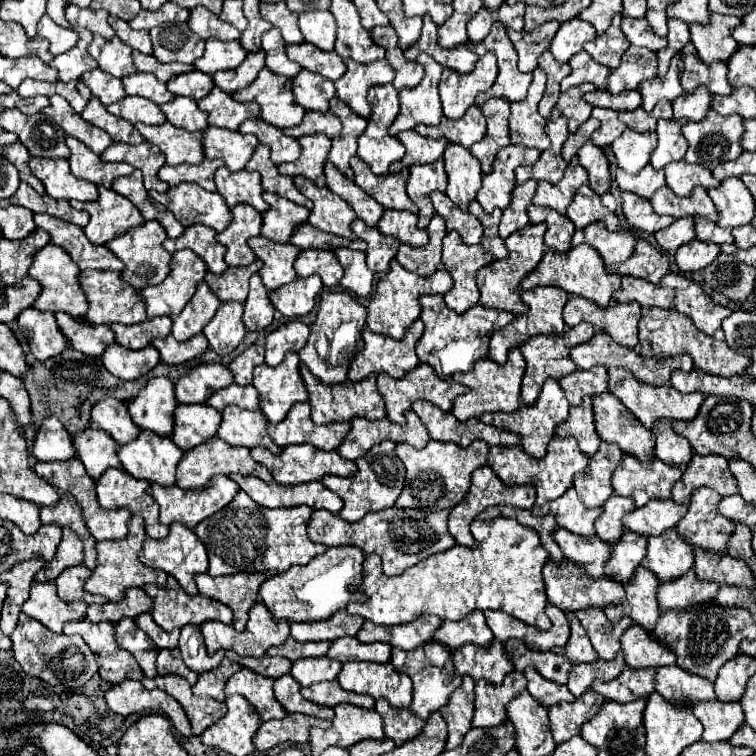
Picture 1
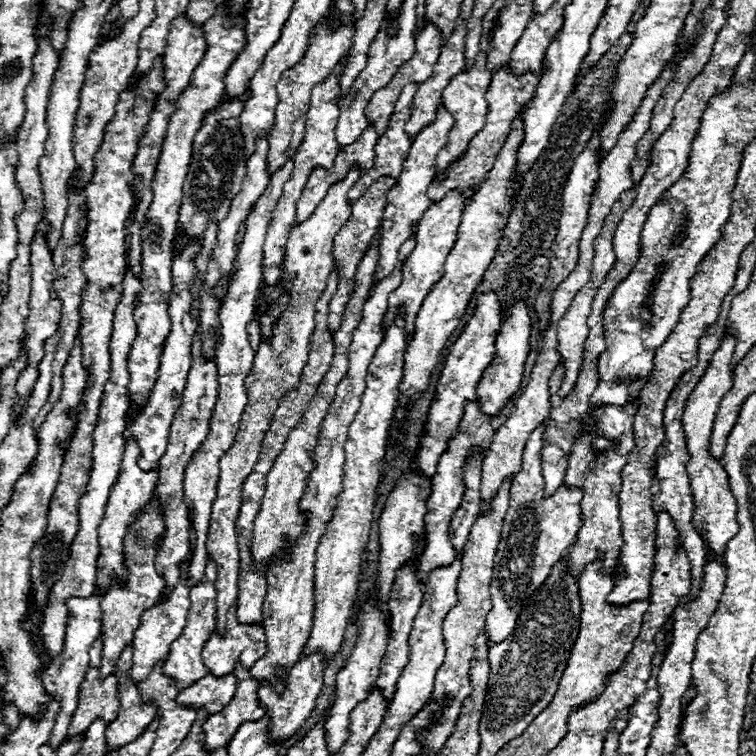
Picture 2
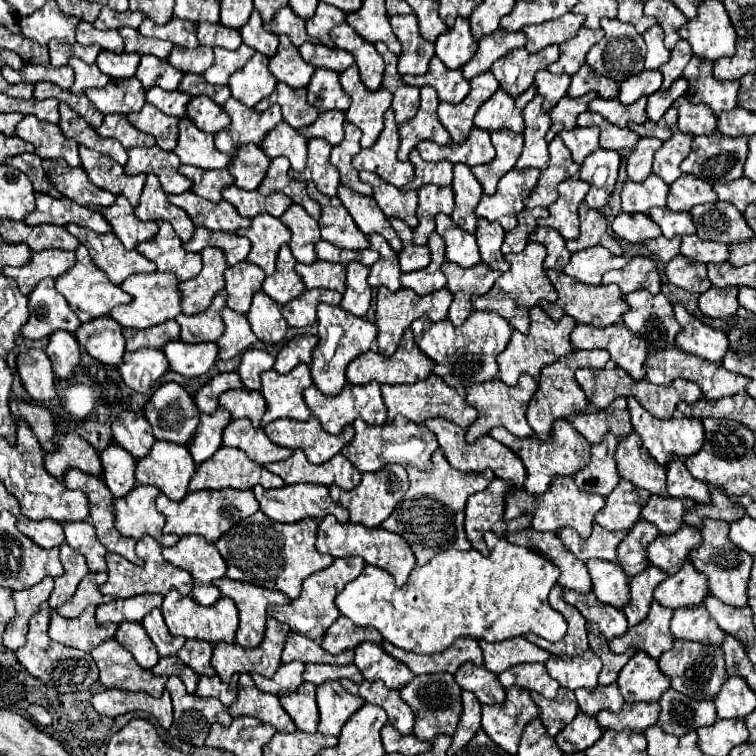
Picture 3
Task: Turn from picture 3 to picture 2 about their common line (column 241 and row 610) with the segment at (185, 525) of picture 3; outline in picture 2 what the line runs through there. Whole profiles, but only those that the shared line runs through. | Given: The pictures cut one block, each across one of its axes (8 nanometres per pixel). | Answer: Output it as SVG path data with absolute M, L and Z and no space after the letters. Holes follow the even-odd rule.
M546 422L540 424L530 434L528 444L524 448L522 468L512 480L510 508L504 518L498 552L494 556L494 578L490 584L492 610L486 616L486 628L484 628L488 636L488 648L506 640L512 634L522 606L550 576L552 566L560 562L560 558L564 558L566 554L564 550L568 550L574 544L576 532L580 528L580 500L582 500L580 488L568 490L566 486L560 486L558 492L554 492L550 498L544 498L544 492L542 492L544 478L542 478L542 462L540 462L544 428L546 428Z

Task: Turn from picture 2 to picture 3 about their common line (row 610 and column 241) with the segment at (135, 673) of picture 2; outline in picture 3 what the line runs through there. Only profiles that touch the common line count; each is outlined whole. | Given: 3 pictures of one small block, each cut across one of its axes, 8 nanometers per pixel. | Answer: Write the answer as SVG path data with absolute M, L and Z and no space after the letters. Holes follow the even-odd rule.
M246 144L244 148L240 148L240 152L236 152L228 170L234 176L234 180L236 180L234 184L238 188L256 190L258 184L264 180L268 162L270 162L270 158L264 152L260 152L260 146Z

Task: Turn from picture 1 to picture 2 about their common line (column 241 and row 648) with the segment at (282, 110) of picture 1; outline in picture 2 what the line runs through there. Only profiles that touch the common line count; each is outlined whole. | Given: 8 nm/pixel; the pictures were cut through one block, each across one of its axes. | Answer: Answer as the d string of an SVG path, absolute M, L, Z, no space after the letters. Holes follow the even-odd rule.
M98 638L90 646L90 664L86 670L86 678L80 684L78 692L78 708L72 714L70 732L68 736L78 736L80 732L86 732L88 726L94 720L104 720L110 724L116 718L118 712L118 678L110 674L108 678L100 680L100 658L102 658L102 640Z

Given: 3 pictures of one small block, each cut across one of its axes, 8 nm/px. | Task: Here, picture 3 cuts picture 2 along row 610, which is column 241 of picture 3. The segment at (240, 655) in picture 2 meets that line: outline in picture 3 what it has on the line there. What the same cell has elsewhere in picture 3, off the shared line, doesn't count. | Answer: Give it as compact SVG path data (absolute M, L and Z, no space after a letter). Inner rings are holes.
M270 214L254 216L250 228L240 230L238 234L246 236L252 242L246 260L260 266L266 274L274 272L274 260L278 256L280 246L290 242L290 230Z

